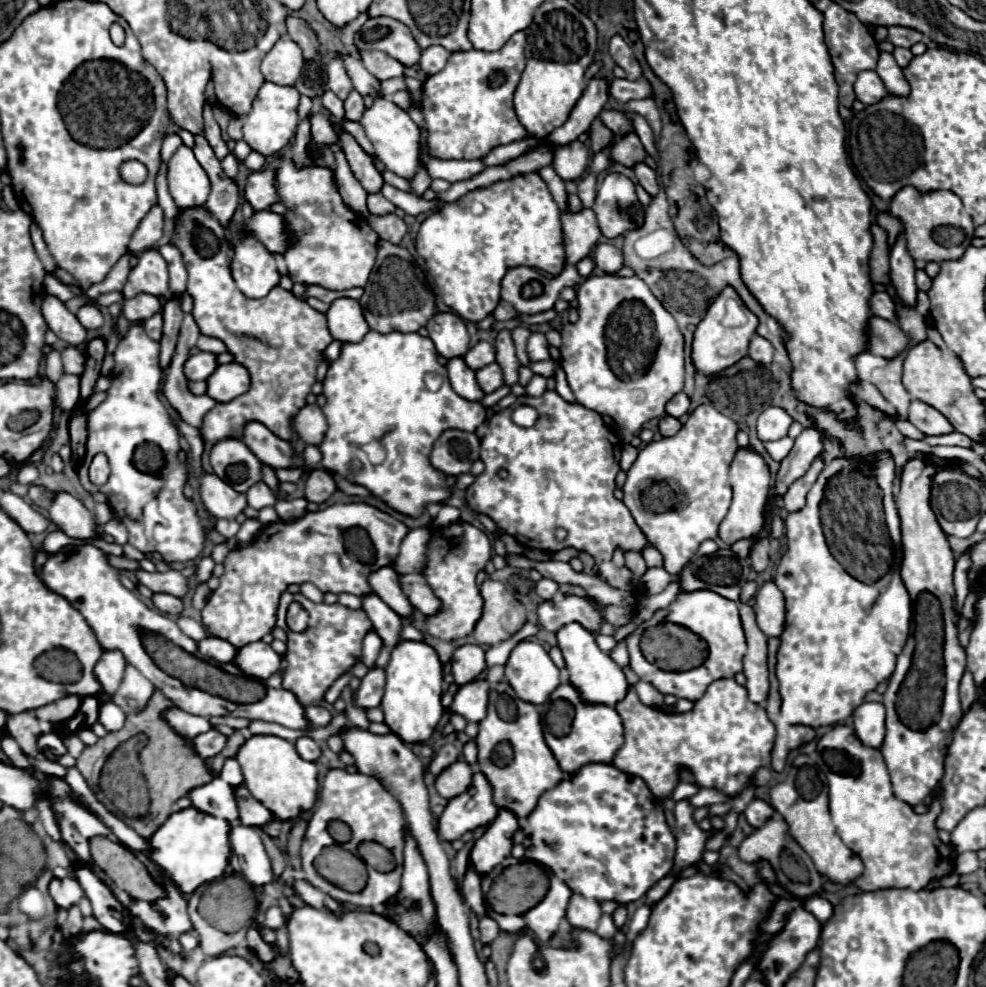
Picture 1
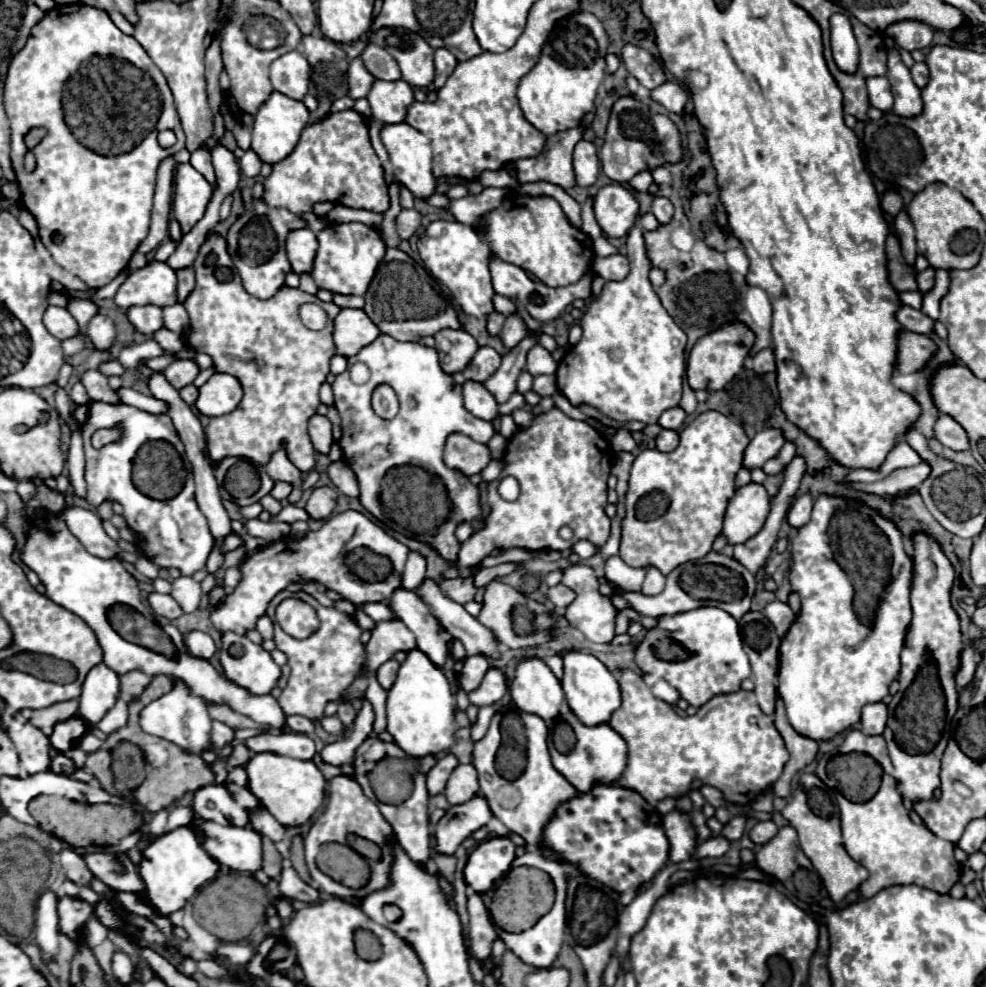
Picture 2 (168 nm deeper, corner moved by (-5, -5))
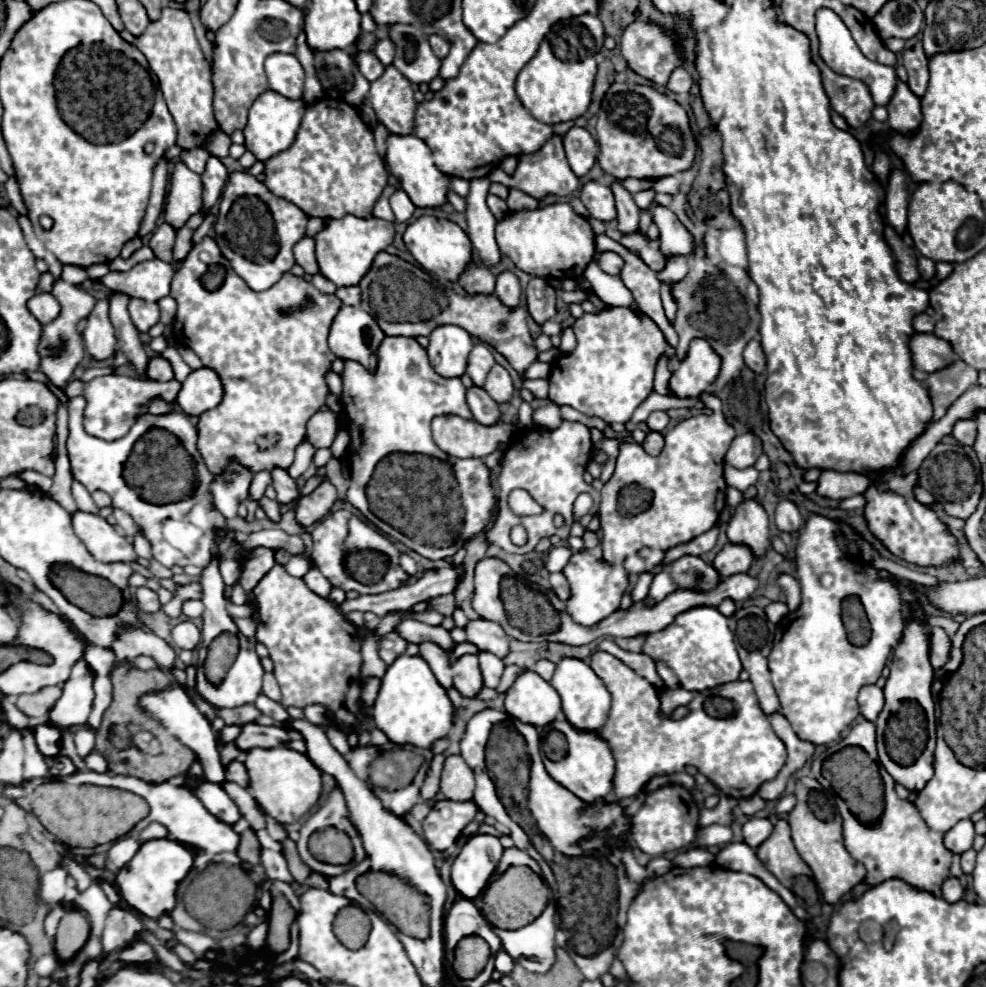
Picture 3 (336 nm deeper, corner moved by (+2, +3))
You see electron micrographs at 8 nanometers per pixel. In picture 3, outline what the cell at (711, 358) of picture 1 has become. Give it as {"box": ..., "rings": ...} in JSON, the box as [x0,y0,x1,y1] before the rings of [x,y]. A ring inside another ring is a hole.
{"box":[670,338,722,398],"rings":[[[694,338],[686,358],[670,378],[670,388],[678,398],[696,398],[718,378],[720,366],[722,358],[714,352],[710,342],[704,338]]]}

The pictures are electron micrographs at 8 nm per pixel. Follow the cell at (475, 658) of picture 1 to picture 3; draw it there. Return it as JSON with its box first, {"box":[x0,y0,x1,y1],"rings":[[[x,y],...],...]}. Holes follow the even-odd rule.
{"box":[452,654,482,696],"rings":[[[464,654],[462,658],[452,662],[454,670],[454,688],[462,696],[476,696],[476,692],[482,688],[482,676],[478,670],[478,656],[476,654]]]}

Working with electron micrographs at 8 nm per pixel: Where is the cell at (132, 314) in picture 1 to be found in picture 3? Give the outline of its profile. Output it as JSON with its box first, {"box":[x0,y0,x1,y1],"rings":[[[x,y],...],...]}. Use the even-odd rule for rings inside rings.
{"box":[128,298,158,332],"rings":[[[132,298],[128,304],[130,318],[140,332],[148,332],[158,322],[158,304],[146,302],[140,298]]]}

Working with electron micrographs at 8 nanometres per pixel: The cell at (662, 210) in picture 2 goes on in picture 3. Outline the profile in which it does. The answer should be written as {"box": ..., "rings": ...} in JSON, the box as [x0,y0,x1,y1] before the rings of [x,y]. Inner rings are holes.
{"box":[652,204,692,254],"rings":[[[656,204],[652,208],[652,218],[660,230],[662,252],[672,252],[672,254],[690,254],[692,252],[692,236],[680,224],[680,220],[676,218],[676,214],[672,210]]]}

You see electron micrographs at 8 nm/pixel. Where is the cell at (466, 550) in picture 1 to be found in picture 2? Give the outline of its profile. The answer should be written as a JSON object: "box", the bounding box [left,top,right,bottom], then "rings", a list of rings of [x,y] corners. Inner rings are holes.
{"box":[443,576,477,604],"rings":[[[471,576],[471,578],[465,578],[465,580],[461,580],[461,578],[443,580],[443,592],[445,592],[447,598],[465,604],[465,602],[473,600],[473,596],[475,596],[477,590],[473,586],[473,576]]]}

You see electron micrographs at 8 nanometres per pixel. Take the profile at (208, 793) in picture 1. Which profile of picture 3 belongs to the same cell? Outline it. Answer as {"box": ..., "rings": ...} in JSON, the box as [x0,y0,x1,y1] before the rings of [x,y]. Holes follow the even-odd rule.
{"box":[194,782,240,824],"rings":[[[200,782],[194,790],[196,798],[208,808],[208,812],[212,812],[216,818],[224,820],[226,824],[234,824],[240,818],[238,806],[234,804],[234,800],[224,792],[222,786],[212,784],[212,782]]]}

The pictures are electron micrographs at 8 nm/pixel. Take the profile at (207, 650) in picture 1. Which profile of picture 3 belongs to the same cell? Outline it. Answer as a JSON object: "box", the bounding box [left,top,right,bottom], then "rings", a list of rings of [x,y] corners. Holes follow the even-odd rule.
{"box":[172,620,202,650],"rings":[[[186,620],[186,622],[180,622],[174,630],[172,630],[172,638],[174,638],[174,644],[182,650],[194,650],[200,640],[202,640],[202,634],[200,630],[196,628],[194,622]]]}

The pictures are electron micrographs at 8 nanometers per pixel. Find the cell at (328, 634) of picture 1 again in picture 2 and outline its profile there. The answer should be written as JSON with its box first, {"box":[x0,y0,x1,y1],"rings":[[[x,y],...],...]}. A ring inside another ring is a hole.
{"box":[267,590,365,720],"rings":[[[283,590],[275,596],[275,600],[271,600],[267,608],[267,616],[273,620],[273,626],[275,626],[273,642],[277,650],[281,650],[287,656],[287,664],[291,668],[287,686],[279,696],[279,706],[283,708],[285,714],[299,714],[299,716],[307,716],[309,720],[319,720],[323,718],[323,708],[327,702],[341,702],[345,698],[347,688],[361,674],[365,664],[365,648],[361,644],[363,630],[349,618],[349,614],[353,612],[355,612],[355,606],[349,604],[347,600],[339,600],[339,604],[335,604],[333,608],[325,608],[303,590],[299,592]],[[285,598],[299,598],[315,608],[317,618],[321,622],[317,632],[313,632],[309,638],[297,640],[293,636],[287,636],[281,630],[281,626],[275,622],[275,608]]]}

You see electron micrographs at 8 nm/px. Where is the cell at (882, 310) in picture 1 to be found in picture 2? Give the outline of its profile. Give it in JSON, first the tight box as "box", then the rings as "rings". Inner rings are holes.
{"box":[897,306,933,334],"rings":[[[903,306],[897,312],[897,320],[909,332],[917,332],[917,334],[931,334],[933,332],[933,320],[929,320],[921,310],[915,310],[911,306]]]}

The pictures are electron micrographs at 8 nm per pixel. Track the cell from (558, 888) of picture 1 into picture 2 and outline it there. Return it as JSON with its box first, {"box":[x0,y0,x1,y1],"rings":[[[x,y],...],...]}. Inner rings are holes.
{"box":[507,846,578,968],"rings":[[[527,846],[525,848],[525,854],[517,856],[513,860],[513,866],[533,866],[533,868],[539,868],[543,872],[547,872],[551,878],[553,878],[553,884],[555,887],[555,902],[551,912],[547,916],[543,916],[533,928],[529,928],[527,932],[521,932],[521,938],[519,934],[509,934],[507,938],[507,948],[511,952],[515,952],[515,956],[519,956],[519,960],[523,960],[525,964],[531,964],[535,968],[551,968],[551,964],[555,962],[559,950],[561,950],[564,944],[565,929],[567,929],[567,917],[566,917],[566,906],[565,906],[565,890],[567,890],[567,876],[571,871],[576,871],[578,866],[571,864],[557,864],[557,862],[551,862],[551,860],[545,860],[537,848],[533,846]]]}

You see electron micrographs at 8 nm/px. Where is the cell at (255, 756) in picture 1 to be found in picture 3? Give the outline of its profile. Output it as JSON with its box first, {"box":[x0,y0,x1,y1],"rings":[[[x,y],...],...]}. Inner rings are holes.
{"box":[244,748,322,824],"rings":[[[252,748],[246,752],[244,766],[250,776],[250,788],[258,804],[266,814],[276,818],[280,824],[292,824],[304,816],[318,800],[322,792],[320,770],[308,760],[308,756],[290,748]]]}

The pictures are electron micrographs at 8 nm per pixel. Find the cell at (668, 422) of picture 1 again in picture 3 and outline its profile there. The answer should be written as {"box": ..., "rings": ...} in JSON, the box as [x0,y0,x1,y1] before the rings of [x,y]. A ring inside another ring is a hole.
{"box":[644,432,664,456],"rings":[[[648,432],[646,434],[646,440],[644,440],[644,450],[648,452],[648,454],[652,454],[652,456],[658,456],[660,454],[660,450],[664,448],[664,436],[660,434],[660,432]]]}

